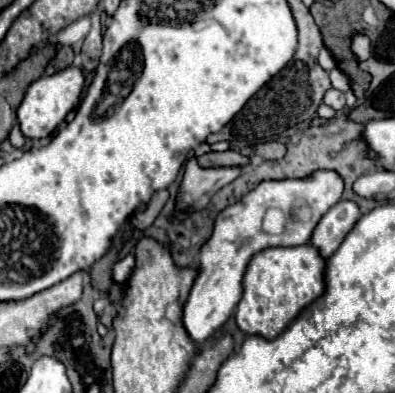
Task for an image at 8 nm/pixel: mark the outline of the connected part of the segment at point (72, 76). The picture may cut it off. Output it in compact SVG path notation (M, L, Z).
M75 65L63 69L55 75L49 75L49 77L43 75L37 81L33 81L31 87L27 89L27 93L25 93L23 103L17 109L17 121L19 121L21 133L27 139L45 139L45 137L49 137L65 121L67 113L79 103L83 83L85 83L85 79L81 75L81 69L75 67Z

